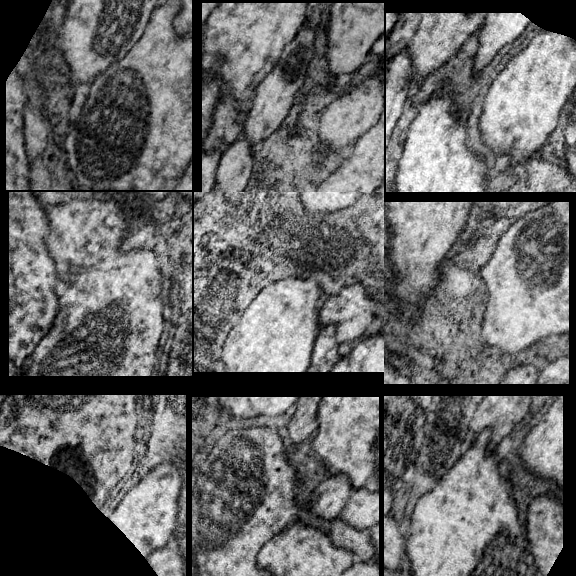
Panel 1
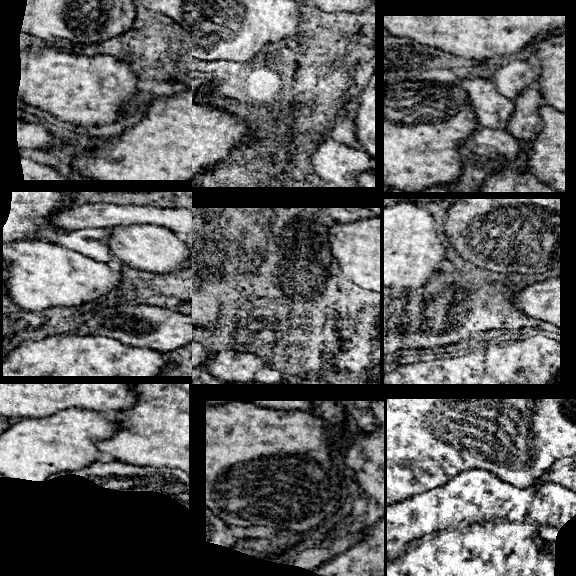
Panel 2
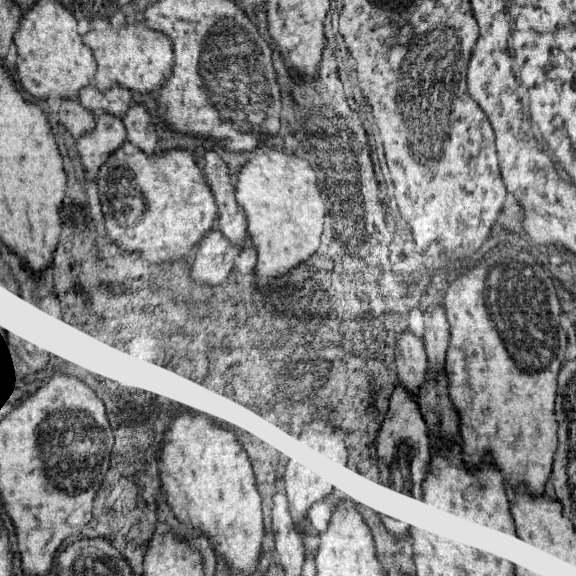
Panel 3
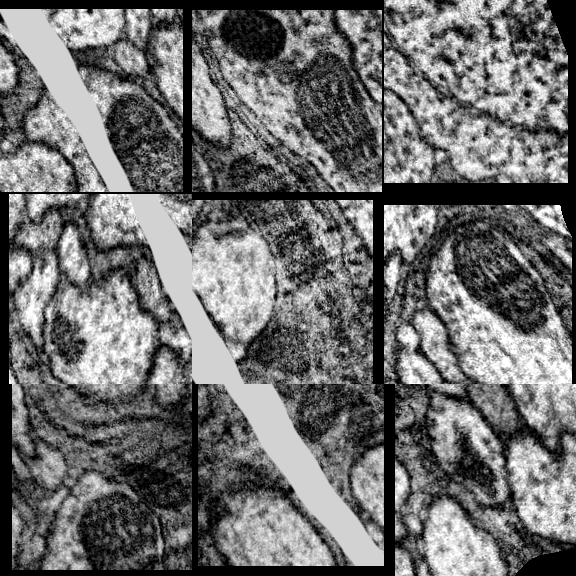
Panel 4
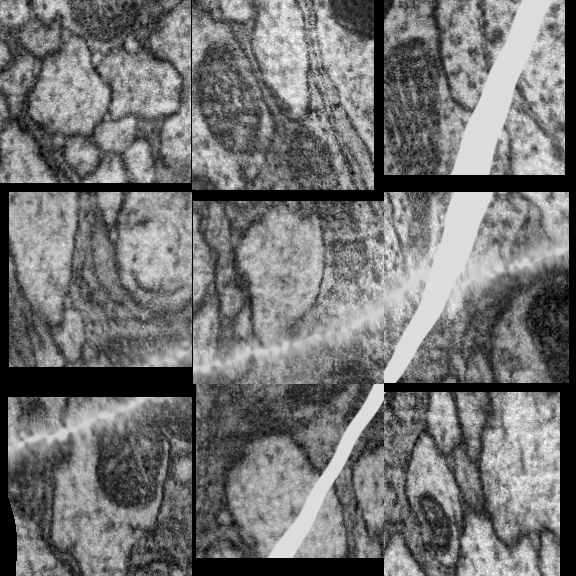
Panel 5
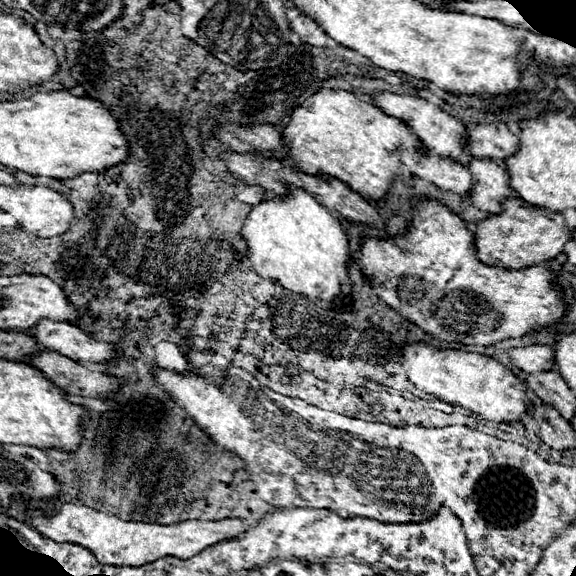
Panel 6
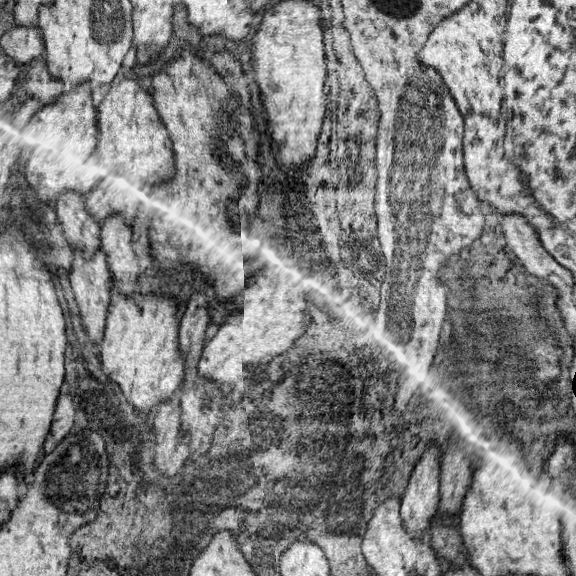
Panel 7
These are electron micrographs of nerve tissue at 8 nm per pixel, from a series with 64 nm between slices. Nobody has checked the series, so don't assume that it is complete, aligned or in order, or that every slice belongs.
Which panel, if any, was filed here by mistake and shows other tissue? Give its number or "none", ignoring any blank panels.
none

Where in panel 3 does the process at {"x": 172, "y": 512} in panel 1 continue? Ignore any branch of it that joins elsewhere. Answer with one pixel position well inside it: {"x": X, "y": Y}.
{"x": 299, "y": 1}

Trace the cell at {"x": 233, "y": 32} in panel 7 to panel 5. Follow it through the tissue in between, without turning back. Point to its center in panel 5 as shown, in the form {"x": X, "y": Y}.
{"x": 234, "y": 7}

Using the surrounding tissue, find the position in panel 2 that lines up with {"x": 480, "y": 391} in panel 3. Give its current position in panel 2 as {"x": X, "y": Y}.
{"x": 180, "y": 398}

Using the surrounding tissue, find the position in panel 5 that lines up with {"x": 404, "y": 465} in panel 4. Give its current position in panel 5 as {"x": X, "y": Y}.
{"x": 384, "y": 473}

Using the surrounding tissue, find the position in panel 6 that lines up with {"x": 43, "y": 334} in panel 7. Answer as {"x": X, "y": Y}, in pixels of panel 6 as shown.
{"x": 382, "y": 38}

